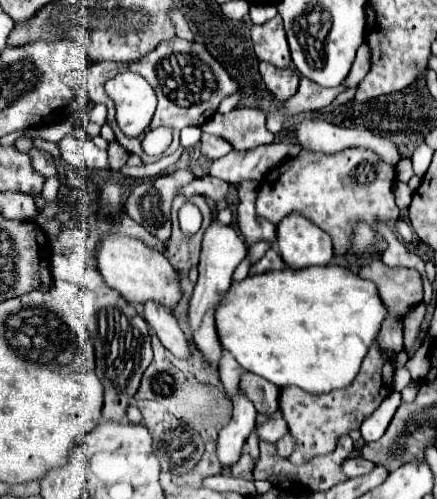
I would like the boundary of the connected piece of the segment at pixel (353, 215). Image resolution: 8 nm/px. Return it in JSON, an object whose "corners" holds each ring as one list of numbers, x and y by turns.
{"corners":[[348,149,348,151,338,151,336,155,312,155,312,151,300,151,298,157,292,157,284,161,274,173,268,173,264,181,260,183,258,189,258,199,256,199,256,215,268,219,270,223,278,225,286,215,290,213,302,213,306,219,310,219,316,227,326,231,332,237,334,251,336,255,344,257,354,251,352,239,354,239,354,229,356,223,368,223,370,229,376,235,376,241,372,243,372,249,376,253,384,253,388,247,382,233,376,229,378,223,388,223,398,219,398,207,394,203,394,179,396,179,396,169,388,163,384,163,376,153,364,151,364,149]]}

